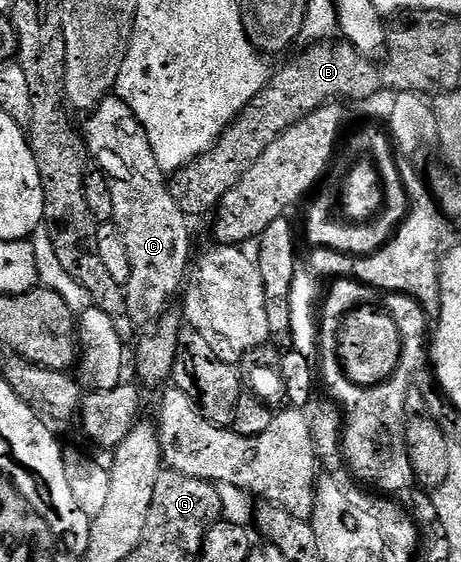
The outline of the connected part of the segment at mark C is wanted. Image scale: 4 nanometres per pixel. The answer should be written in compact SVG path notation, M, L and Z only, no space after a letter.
M109 96L103 98L101 102L97 102L91 113L87 115L87 118L88 127L83 127L82 134L86 139L88 153L90 155L91 161L95 163L95 165L97 162L97 164L100 165L102 169L104 169L105 176L108 177L110 181L112 181L112 183L110 183L108 186L109 192L112 193L112 214L114 216L112 218L114 219L115 224L123 225L124 232L119 235L119 238L125 246L125 251L128 253L130 264L130 276L126 285L126 289L124 291L126 304L128 305L128 316L131 318L131 320L133 320L137 327L142 328L142 326L146 325L147 322L149 322L149 324L155 324L159 322L160 319L164 317L169 307L171 307L168 305L171 304L172 297L174 297L176 293L177 297L177 295L181 293L182 287L185 285L186 275L190 270L190 258L188 262L189 219L180 210L180 205L174 200L174 196L170 196L165 171L160 170L158 161L155 160L154 152L151 151L150 140L147 139L147 134L143 130L142 124L135 118L134 112L131 111L130 107L128 107L127 104L124 103L119 96Z

